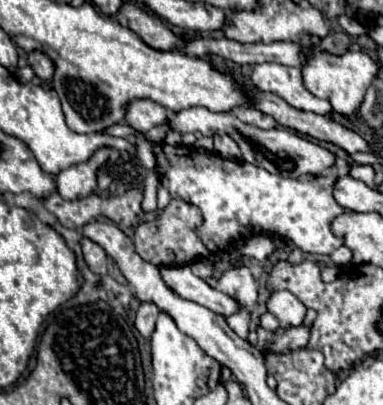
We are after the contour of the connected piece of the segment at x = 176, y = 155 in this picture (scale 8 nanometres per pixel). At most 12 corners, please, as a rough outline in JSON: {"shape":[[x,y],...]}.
{"shape":[[155,145],[171,197],[201,209],[211,253],[251,231],[301,251],[343,245],[335,175],[287,179],[187,145]]}

